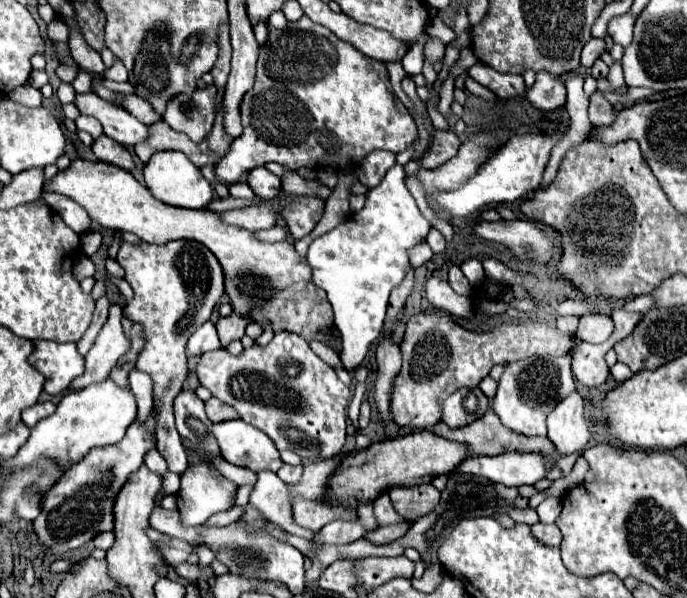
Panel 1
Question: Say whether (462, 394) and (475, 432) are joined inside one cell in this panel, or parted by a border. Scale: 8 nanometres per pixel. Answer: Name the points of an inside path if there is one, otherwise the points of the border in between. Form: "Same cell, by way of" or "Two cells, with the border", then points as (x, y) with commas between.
Two cells, with the border (441, 422), (446, 423), (448, 427), (465, 427), (476, 421), (476, 419), (482, 418), (482, 415), (485, 415), (485, 412), (491, 408)

